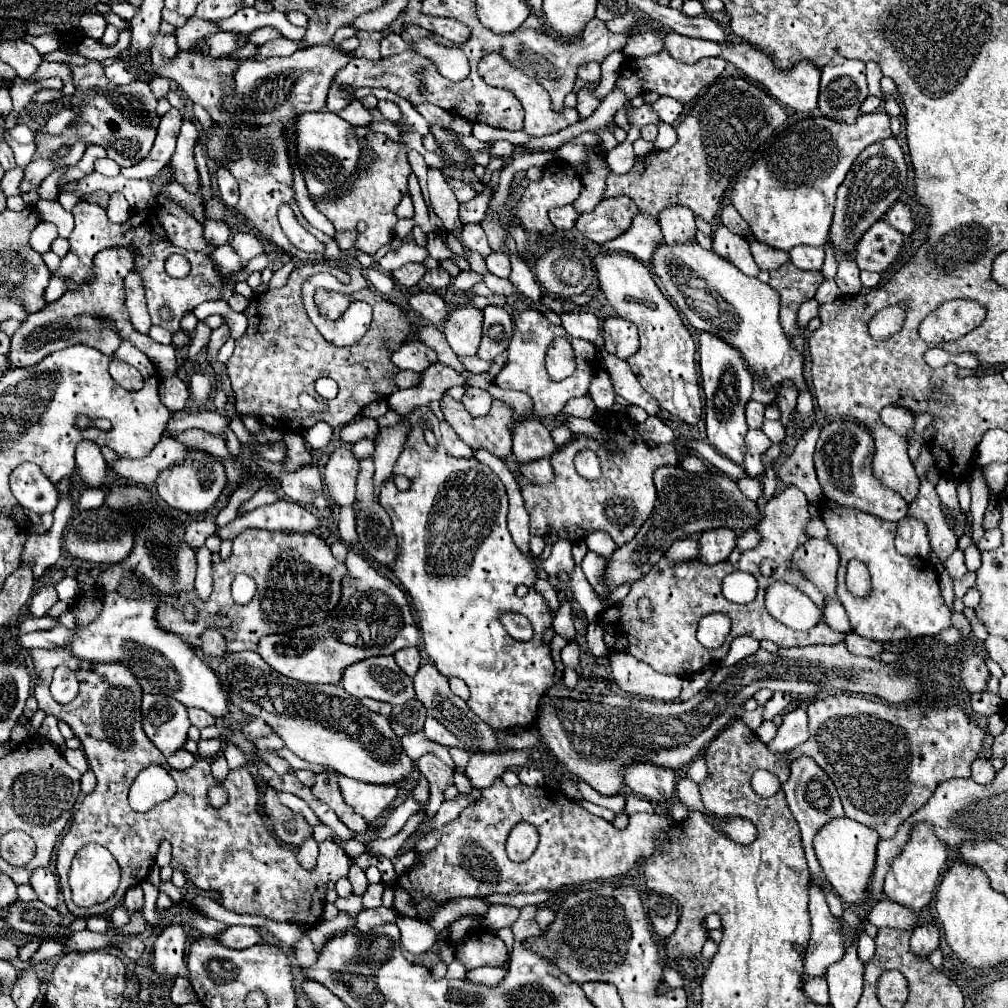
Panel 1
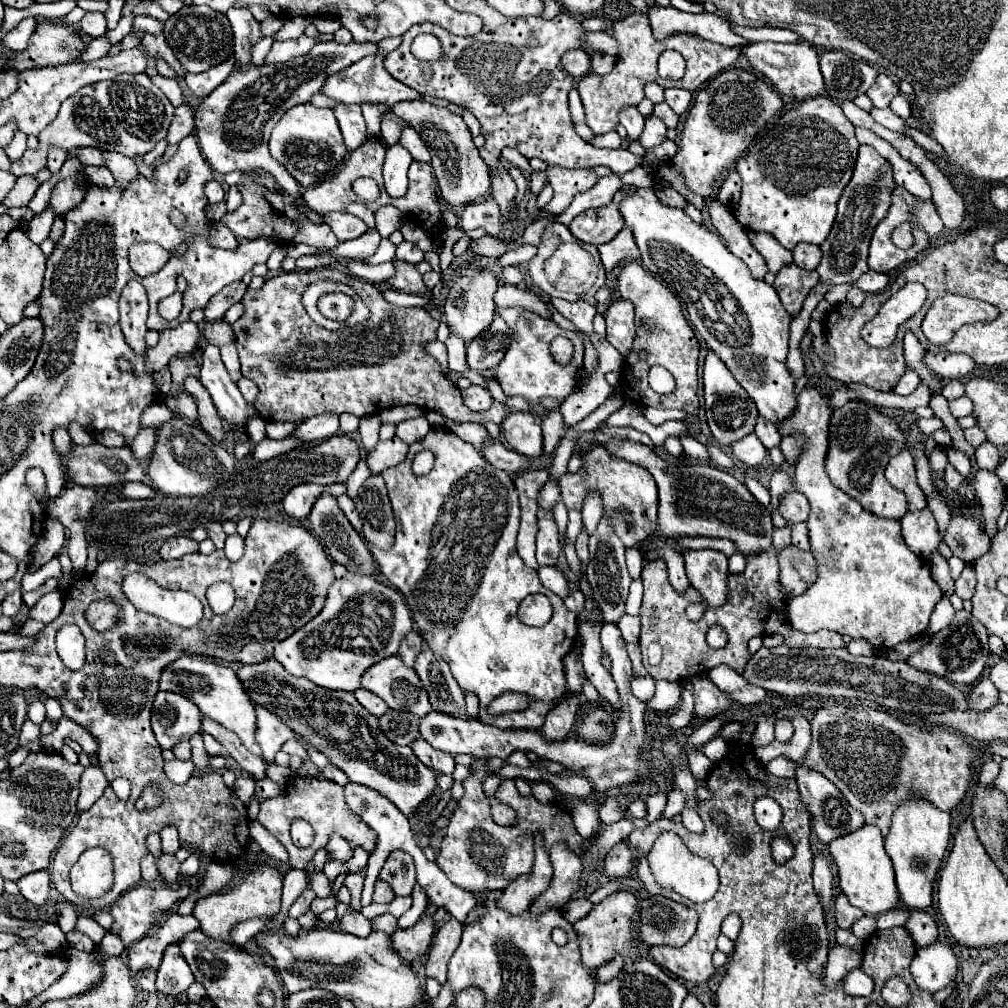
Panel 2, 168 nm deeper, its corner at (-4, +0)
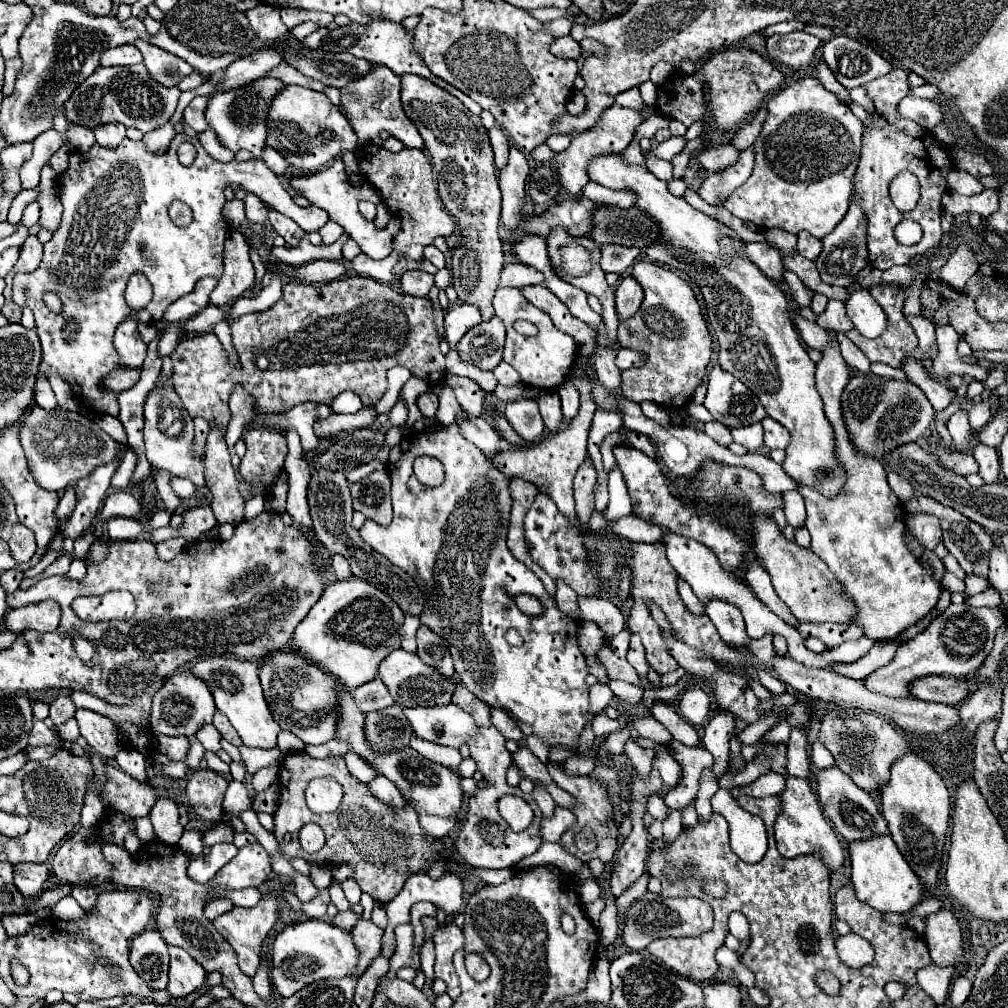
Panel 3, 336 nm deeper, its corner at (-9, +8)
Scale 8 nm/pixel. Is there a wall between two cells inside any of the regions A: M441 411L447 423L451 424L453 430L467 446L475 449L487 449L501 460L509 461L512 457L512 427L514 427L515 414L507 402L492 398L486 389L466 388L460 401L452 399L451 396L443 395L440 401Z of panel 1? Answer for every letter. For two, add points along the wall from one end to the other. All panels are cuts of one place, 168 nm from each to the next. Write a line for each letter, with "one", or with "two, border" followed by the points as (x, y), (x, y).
A: two, border (494, 399), (491, 402), (488, 413), (480, 416), (474, 416), (468, 412), (460, 401)

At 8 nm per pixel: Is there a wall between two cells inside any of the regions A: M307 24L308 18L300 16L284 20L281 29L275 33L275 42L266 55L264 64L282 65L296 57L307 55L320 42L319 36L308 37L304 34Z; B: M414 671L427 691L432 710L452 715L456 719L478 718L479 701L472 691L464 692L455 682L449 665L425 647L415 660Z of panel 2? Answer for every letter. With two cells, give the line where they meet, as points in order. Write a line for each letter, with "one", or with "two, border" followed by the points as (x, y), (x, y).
A: two, border (303, 34), (294, 39), (275, 42)
B: two, border (464, 692), (465, 710), (472, 717)

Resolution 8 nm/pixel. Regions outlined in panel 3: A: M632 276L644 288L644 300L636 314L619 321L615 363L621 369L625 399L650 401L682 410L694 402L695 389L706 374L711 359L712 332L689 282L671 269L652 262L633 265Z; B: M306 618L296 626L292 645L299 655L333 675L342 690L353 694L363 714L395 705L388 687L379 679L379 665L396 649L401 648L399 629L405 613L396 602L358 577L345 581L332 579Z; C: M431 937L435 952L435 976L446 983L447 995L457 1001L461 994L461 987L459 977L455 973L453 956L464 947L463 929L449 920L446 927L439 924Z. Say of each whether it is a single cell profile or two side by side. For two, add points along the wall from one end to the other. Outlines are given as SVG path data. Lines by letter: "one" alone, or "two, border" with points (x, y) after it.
A: two, border (618, 346), (637, 348), (643, 351), (647, 357), (641, 366), (621, 370)
B: two, border (378, 678), (376, 677), (364, 682), (352, 693)
C: one

